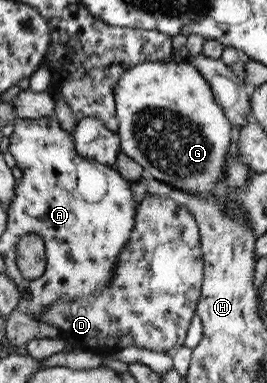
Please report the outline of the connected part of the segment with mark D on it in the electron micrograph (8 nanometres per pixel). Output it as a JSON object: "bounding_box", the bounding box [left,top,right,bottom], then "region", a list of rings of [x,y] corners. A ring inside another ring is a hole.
{"bounding_box":[36,193,203,355],"region":[[[148,193],[137,204],[134,228],[128,240],[116,259],[112,278],[108,282],[110,286],[106,284],[106,288],[98,296],[80,296],[72,302],[56,300],[42,314],[36,316],[36,320],[56,327],[60,338],[78,352],[95,351],[103,355],[135,346],[168,354],[168,350],[178,349],[185,339],[188,325],[195,315],[203,279],[198,227],[192,213],[168,197]]]}

